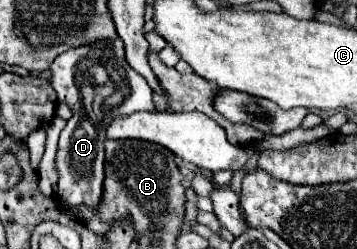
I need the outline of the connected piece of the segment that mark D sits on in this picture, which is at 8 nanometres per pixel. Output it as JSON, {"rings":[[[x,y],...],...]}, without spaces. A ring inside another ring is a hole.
{"rings":[[[95,42],[81,48],[67,50],[55,58],[51,64],[51,84],[61,102],[65,102],[73,116],[67,120],[59,136],[59,152],[57,152],[57,194],[63,204],[89,204],[97,206],[103,190],[103,160],[105,160],[105,140],[107,140],[107,122],[117,116],[135,114],[141,110],[155,112],[153,90],[147,80],[137,74],[125,60],[123,42]]]}

